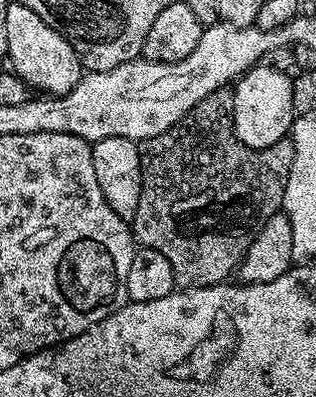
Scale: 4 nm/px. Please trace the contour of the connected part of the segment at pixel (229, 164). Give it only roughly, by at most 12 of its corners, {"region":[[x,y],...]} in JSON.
{"region":[[142,142],[142,248],[180,290],[228,280],[280,212],[295,148]]}

